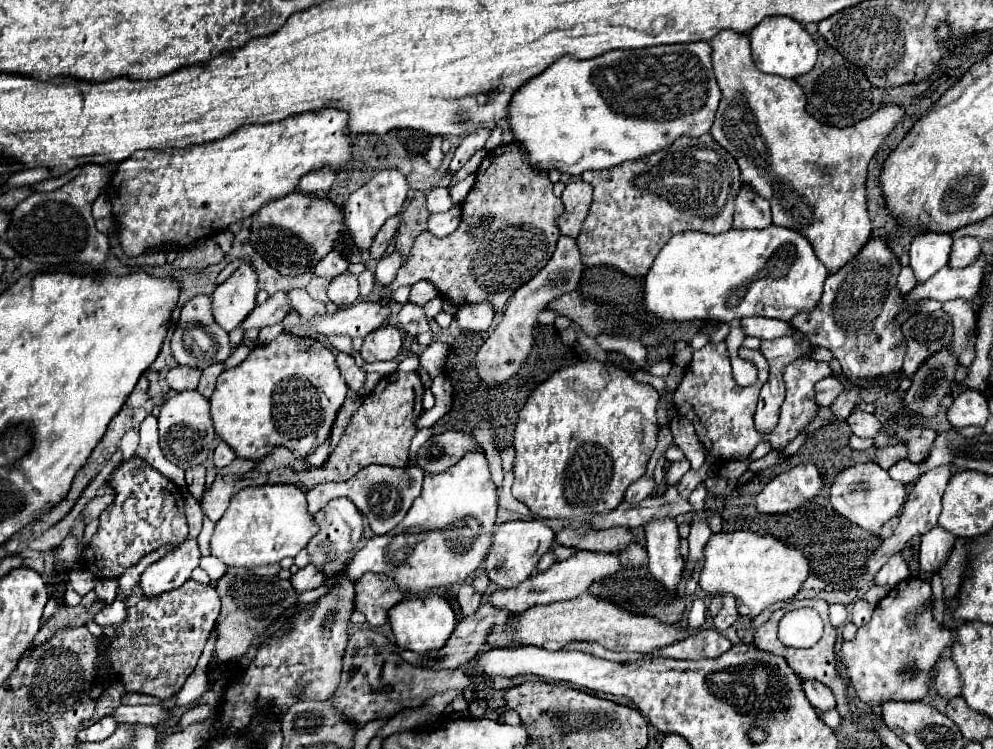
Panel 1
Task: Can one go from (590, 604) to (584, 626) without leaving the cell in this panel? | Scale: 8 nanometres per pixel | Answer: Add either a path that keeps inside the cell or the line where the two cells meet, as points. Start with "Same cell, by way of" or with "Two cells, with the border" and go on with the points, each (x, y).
Same cell, by way of (589, 615)

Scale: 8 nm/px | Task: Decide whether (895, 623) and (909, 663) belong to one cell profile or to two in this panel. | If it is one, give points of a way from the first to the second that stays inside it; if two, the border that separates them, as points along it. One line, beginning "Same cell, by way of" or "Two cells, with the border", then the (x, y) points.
Same cell, by way of (895, 654)

